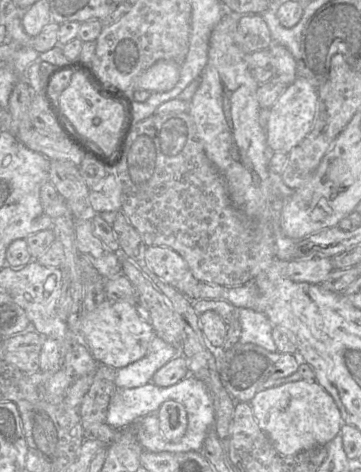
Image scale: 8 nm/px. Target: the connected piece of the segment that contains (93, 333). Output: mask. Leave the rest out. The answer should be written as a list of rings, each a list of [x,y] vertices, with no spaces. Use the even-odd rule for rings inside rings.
[[[106,299],[94,311],[84,315],[80,334],[99,364],[118,370],[146,355],[155,333],[151,324],[139,317],[136,306],[127,302]]]

